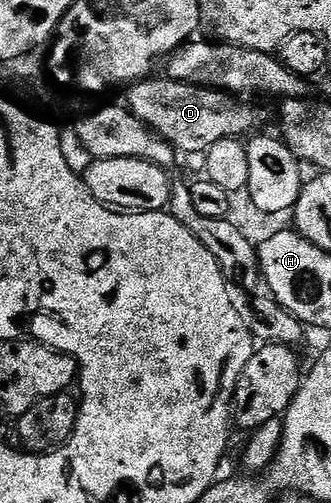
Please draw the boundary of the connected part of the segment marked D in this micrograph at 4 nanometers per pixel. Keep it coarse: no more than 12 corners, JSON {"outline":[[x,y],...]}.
{"outline":[[155,75],[125,105],[180,154],[246,138],[255,109]]}

